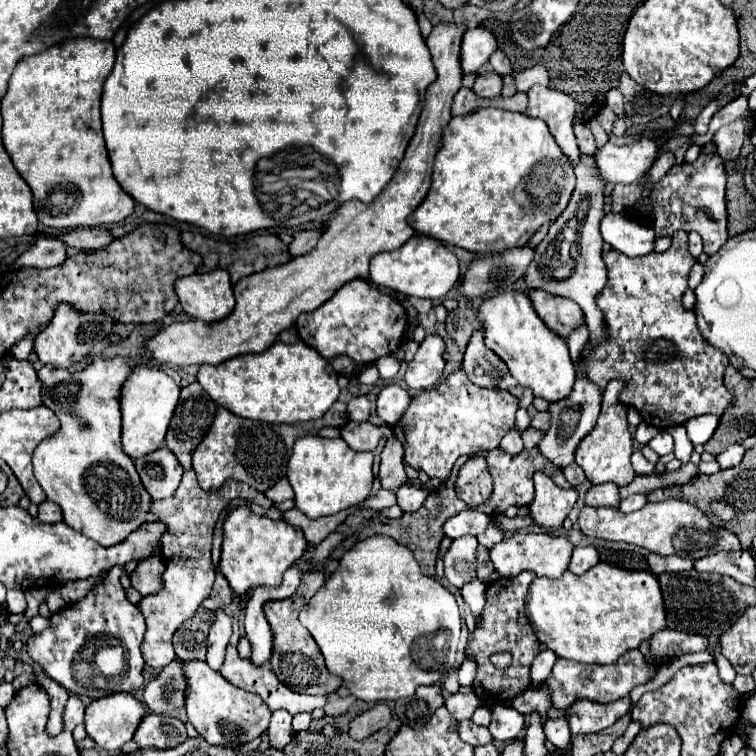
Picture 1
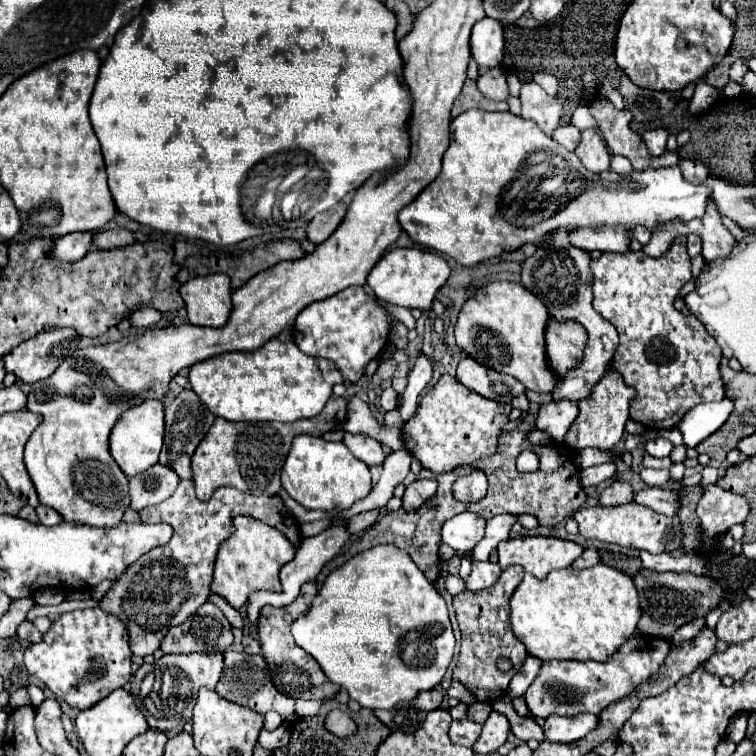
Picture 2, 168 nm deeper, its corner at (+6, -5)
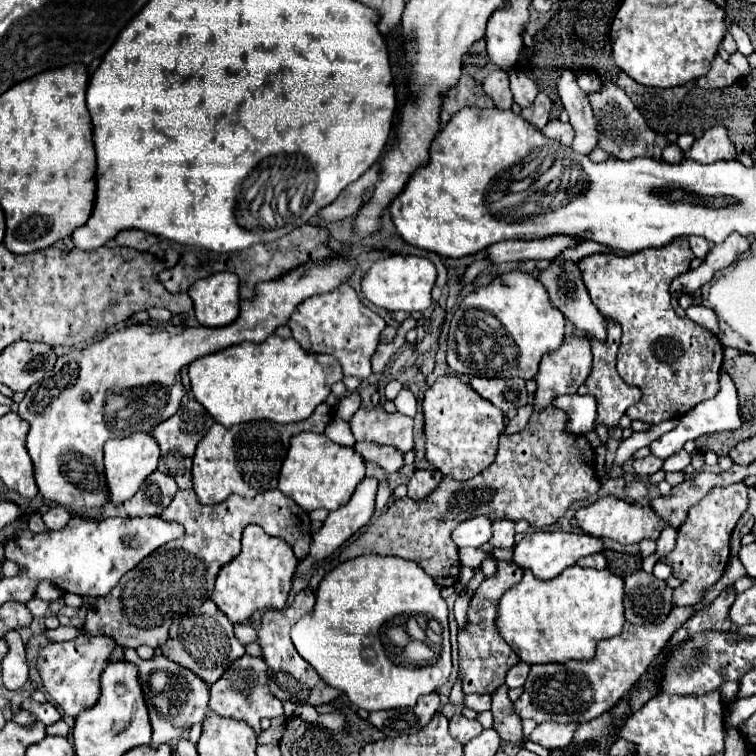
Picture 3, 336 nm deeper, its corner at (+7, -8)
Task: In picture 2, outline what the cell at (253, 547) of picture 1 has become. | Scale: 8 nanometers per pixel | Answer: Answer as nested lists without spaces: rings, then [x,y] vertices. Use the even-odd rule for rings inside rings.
[[[234,517],[234,533],[220,545],[212,591],[224,597],[234,609],[242,607],[252,591],[280,591],[280,567],[294,559],[296,547],[278,529],[252,517]]]

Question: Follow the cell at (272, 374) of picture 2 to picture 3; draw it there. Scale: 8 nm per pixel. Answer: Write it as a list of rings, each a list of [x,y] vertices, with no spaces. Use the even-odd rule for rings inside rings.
[[[271,334],[265,342],[241,342],[197,358],[189,366],[191,392],[223,426],[269,418],[279,424],[305,420],[327,400],[329,390],[343,378],[341,364],[327,354],[305,352],[293,338]]]

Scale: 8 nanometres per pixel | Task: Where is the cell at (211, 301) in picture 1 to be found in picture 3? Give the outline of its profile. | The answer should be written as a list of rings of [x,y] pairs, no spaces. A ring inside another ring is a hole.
[[[219,272],[197,280],[189,288],[195,316],[203,326],[227,326],[239,316],[239,278]]]

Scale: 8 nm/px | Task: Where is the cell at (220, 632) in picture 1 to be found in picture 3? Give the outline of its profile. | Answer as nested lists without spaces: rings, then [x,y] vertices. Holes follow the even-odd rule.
[[[135,650],[125,652],[125,658],[129,658],[129,662],[137,664],[139,672],[141,672],[141,684],[143,684],[143,692],[145,692],[145,700],[149,704],[149,718],[151,718],[151,726],[153,726],[153,740],[151,740],[151,748],[159,748],[161,744],[169,744],[173,740],[179,740],[185,730],[197,722],[203,722],[207,712],[209,712],[209,686],[199,680],[191,670],[181,668],[179,664],[171,662],[165,656],[155,656],[151,660],[141,660],[137,656]],[[161,676],[167,676],[165,680],[161,680]],[[153,686],[161,686],[165,690],[153,690]]]

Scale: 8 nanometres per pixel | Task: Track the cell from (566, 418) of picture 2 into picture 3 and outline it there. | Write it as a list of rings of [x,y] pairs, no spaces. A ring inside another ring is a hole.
[[[565,394],[559,396],[553,406],[569,412],[569,432],[577,434],[587,434],[595,430],[595,400],[591,394]]]

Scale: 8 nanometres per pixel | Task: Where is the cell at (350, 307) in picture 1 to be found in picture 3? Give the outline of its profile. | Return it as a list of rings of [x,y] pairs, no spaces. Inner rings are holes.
[[[341,284],[329,294],[317,294],[309,300],[303,300],[289,320],[293,338],[307,352],[321,352],[337,358],[341,362],[343,374],[357,376],[359,380],[371,376],[371,356],[379,344],[379,334],[385,326],[387,322],[363,304],[349,284]]]

